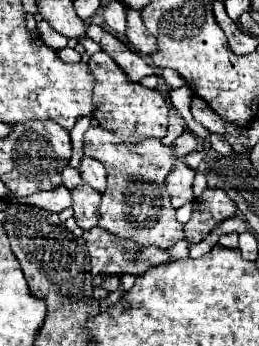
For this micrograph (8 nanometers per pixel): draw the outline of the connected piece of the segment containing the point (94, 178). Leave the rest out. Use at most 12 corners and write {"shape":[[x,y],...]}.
{"shape":[[85,155],[79,173],[99,193],[105,191],[107,173],[101,161]]}

